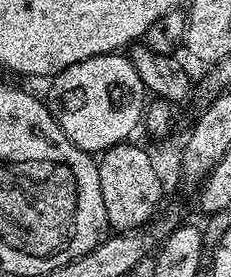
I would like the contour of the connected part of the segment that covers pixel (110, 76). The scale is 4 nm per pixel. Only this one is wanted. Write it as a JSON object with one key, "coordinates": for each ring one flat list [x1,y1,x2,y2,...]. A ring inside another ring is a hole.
{"coordinates":[[122,53,95,55,89,59,84,59,81,63,73,63,52,77,48,84,50,86,47,98,45,97,46,108,56,118,57,124,64,130,69,140,84,152,99,154,126,141,130,137,128,135,142,121,147,93,142,86,142,79,139,78,139,74,134,68,129,67,129,63]]}

